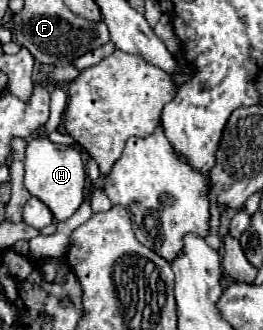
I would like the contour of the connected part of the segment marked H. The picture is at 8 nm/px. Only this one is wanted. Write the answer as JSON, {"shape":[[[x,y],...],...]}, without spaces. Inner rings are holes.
{"shape":[[[33,138],[25,150],[25,188],[31,196],[39,198],[53,214],[55,224],[67,222],[83,202],[85,186],[85,162],[81,154],[71,146],[51,144],[47,138]]]}

